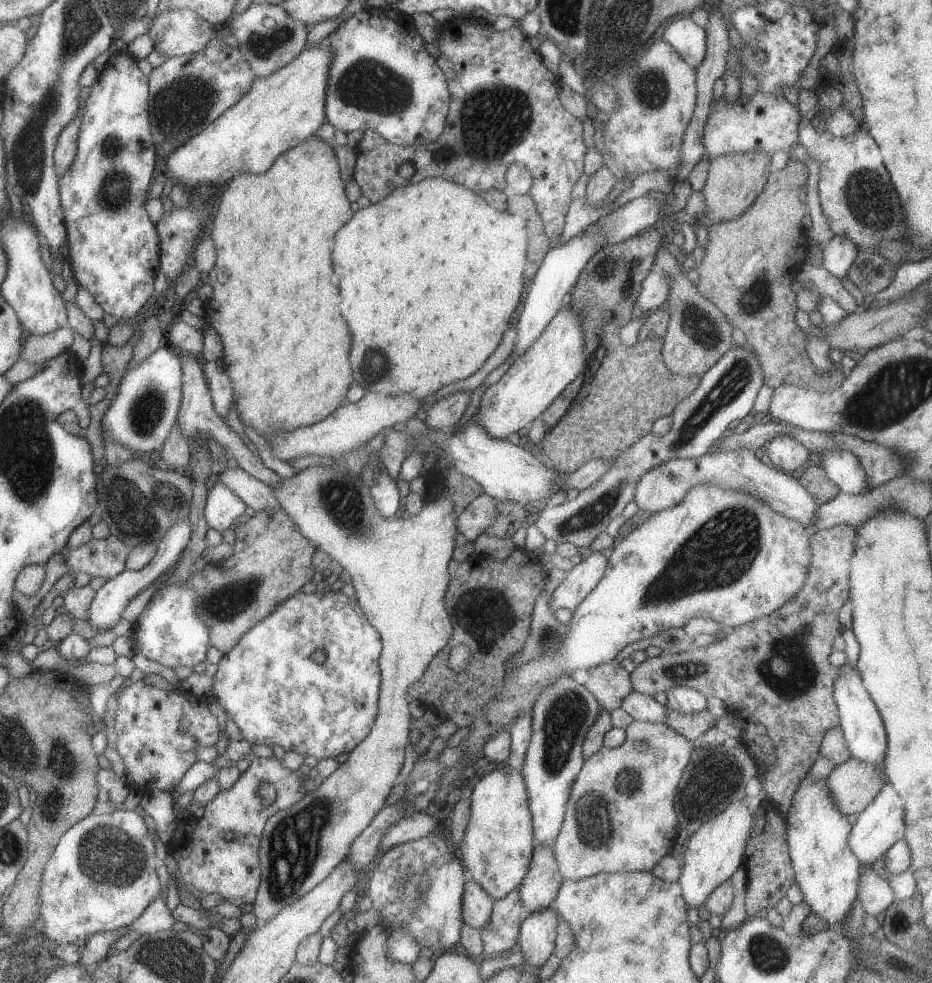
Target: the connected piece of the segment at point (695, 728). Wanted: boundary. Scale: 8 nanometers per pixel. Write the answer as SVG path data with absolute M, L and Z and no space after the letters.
M668 706L666 708L665 723L690 742L697 742L716 722L715 716L708 709L692 714L682 714Z

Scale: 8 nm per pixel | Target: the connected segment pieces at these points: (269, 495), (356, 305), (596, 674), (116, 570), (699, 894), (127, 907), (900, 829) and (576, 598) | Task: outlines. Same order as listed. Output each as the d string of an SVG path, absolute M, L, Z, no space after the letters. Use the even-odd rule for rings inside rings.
M230 467L226 469L224 472L218 475L218 482L222 483L228 490L234 491L234 494L237 494L246 504L250 506L250 508L254 508L255 512L261 511L264 509L265 511L271 511L272 509L277 509L279 506L278 499L275 497L274 491L264 482L250 476L248 472L246 472L242 467Z
M442 177L427 178L416 184L394 187L391 193L380 202L371 203L368 207L358 209L353 214L354 220L346 222L334 238L332 262L334 272L338 274L340 266L340 294L342 294L342 314L352 326L354 334L354 348L352 348L352 368L356 382L367 390L378 394L396 396L399 394L413 394L416 398L429 400L437 390L447 384L458 382L472 376L494 354L498 348L504 331L508 328L512 314L516 312L522 290L527 284L524 269L527 261L527 244L529 236L525 221L508 211L496 210L486 202L482 194L461 184L447 181ZM380 352L388 356L388 360L380 360Z
M618 658L587 671L589 679L585 687L606 710L620 707L624 698L633 691L631 674L620 665Z
M110 535L106 539L93 537L86 545L76 550L66 546L61 555L65 558L69 572L75 574L80 570L92 577L102 576L108 580L126 570L129 552L129 546Z
M742 801L732 802L720 814L698 827L698 830L686 840L682 859L682 874L678 882L688 906L700 908L708 895L721 882L730 879L739 866L744 864L748 837L755 823L746 804Z
M117 809L105 815L90 813L69 828L49 858L41 885L44 938L84 947L96 932L131 925L159 896L156 846L143 816Z
M887 782L878 796L859 814L856 824L851 828L849 845L862 866L871 865L887 853L893 844L905 838L905 806L898 791Z
M594 551L591 556L580 560L572 570L566 572L562 583L551 594L549 607L552 612L559 608L575 611L604 576L608 561L607 553Z

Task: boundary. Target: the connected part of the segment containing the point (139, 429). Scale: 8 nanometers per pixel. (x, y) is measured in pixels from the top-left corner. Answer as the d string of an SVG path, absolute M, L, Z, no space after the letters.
M169 344L158 348L137 365L127 365L116 398L102 416L102 438L128 447L134 452L134 458L138 458L141 452L161 452L179 417L183 397L182 375L181 358Z

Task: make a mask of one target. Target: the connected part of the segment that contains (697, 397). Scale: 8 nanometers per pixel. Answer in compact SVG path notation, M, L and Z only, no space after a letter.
M734 343L700 377L698 386L678 401L672 414L672 428L664 436L654 432L647 434L631 446L628 454L620 455L610 472L592 486L582 489L575 499L564 501L559 506L543 508L535 525L544 533L550 547L558 543L572 543L578 548L590 546L600 534L606 533L610 521L620 516L626 504L633 500L635 484L645 472L672 459L689 459L711 452L734 420L750 414L764 383L759 356L750 348L750 344L741 346Z

